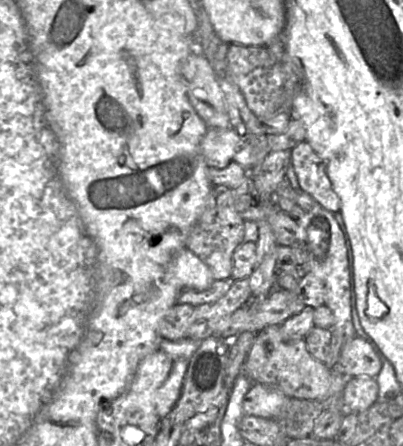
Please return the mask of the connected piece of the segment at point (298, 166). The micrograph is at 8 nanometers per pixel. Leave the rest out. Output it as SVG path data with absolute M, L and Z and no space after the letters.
M307 141L291 149L291 165L301 190L325 209L339 212L340 199L327 175L327 162L315 153Z

